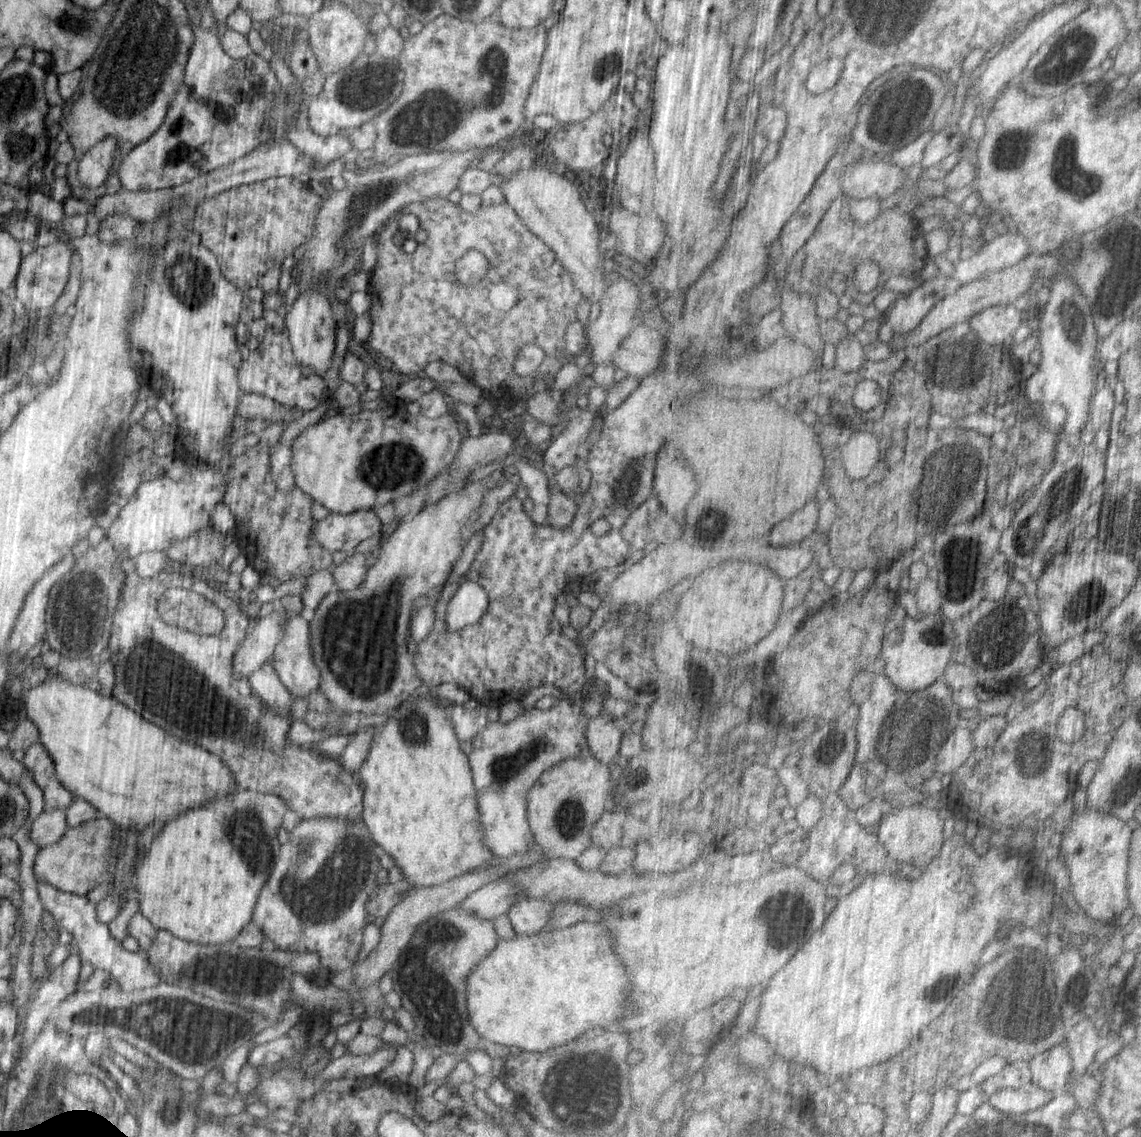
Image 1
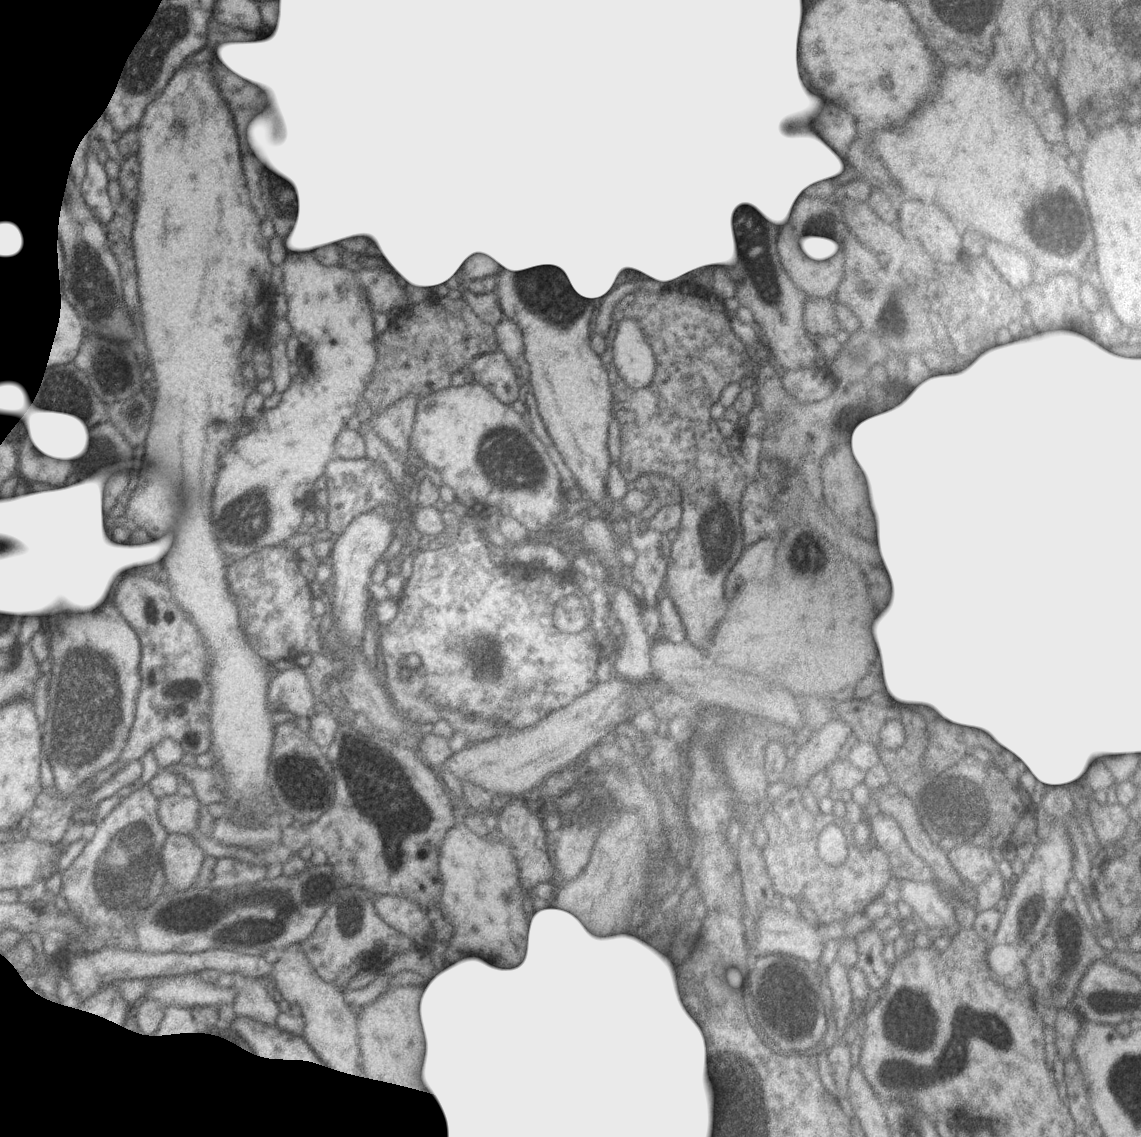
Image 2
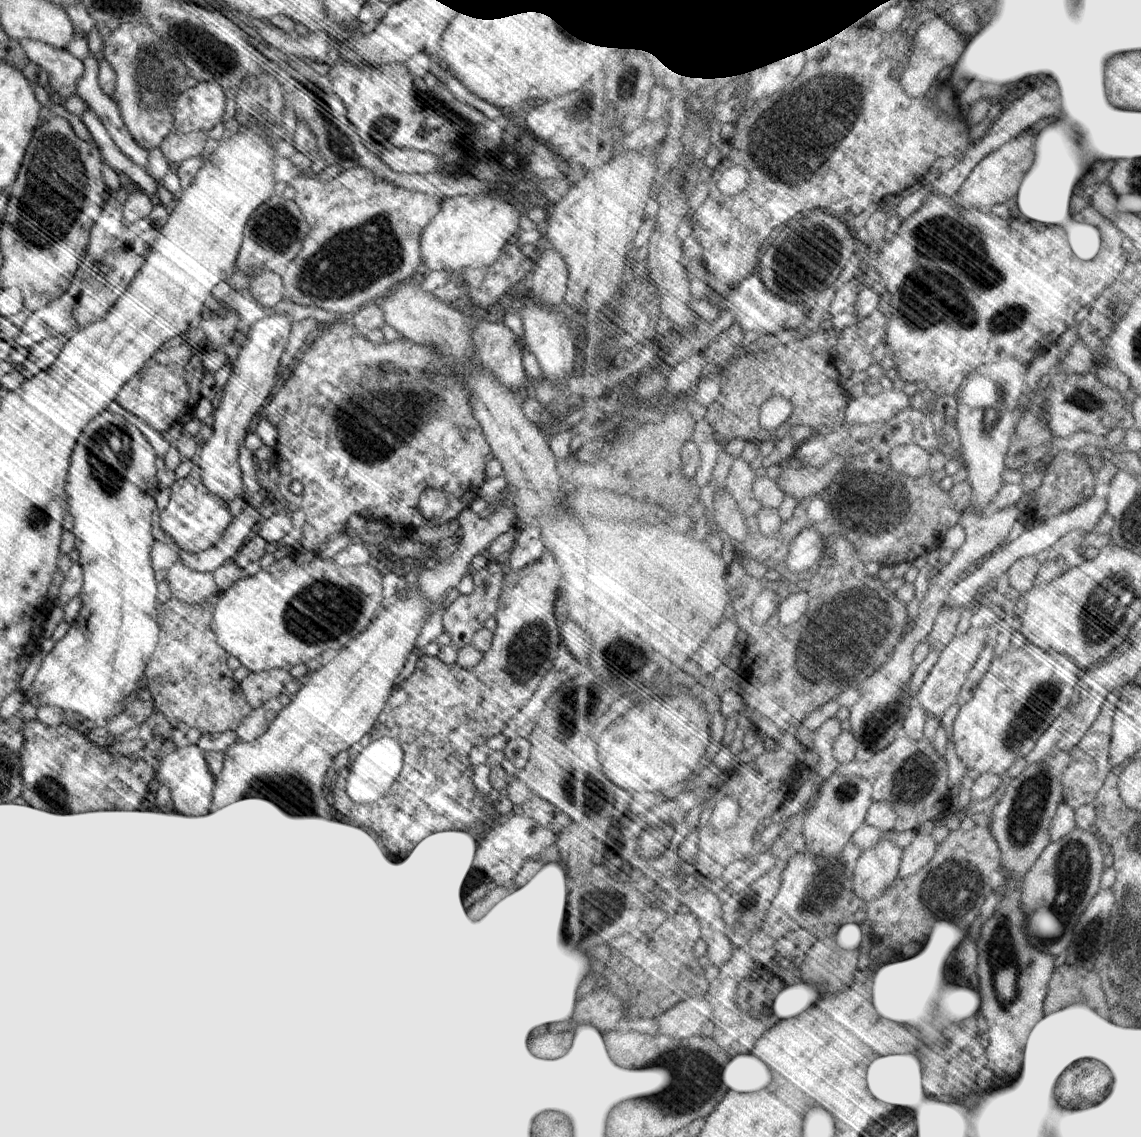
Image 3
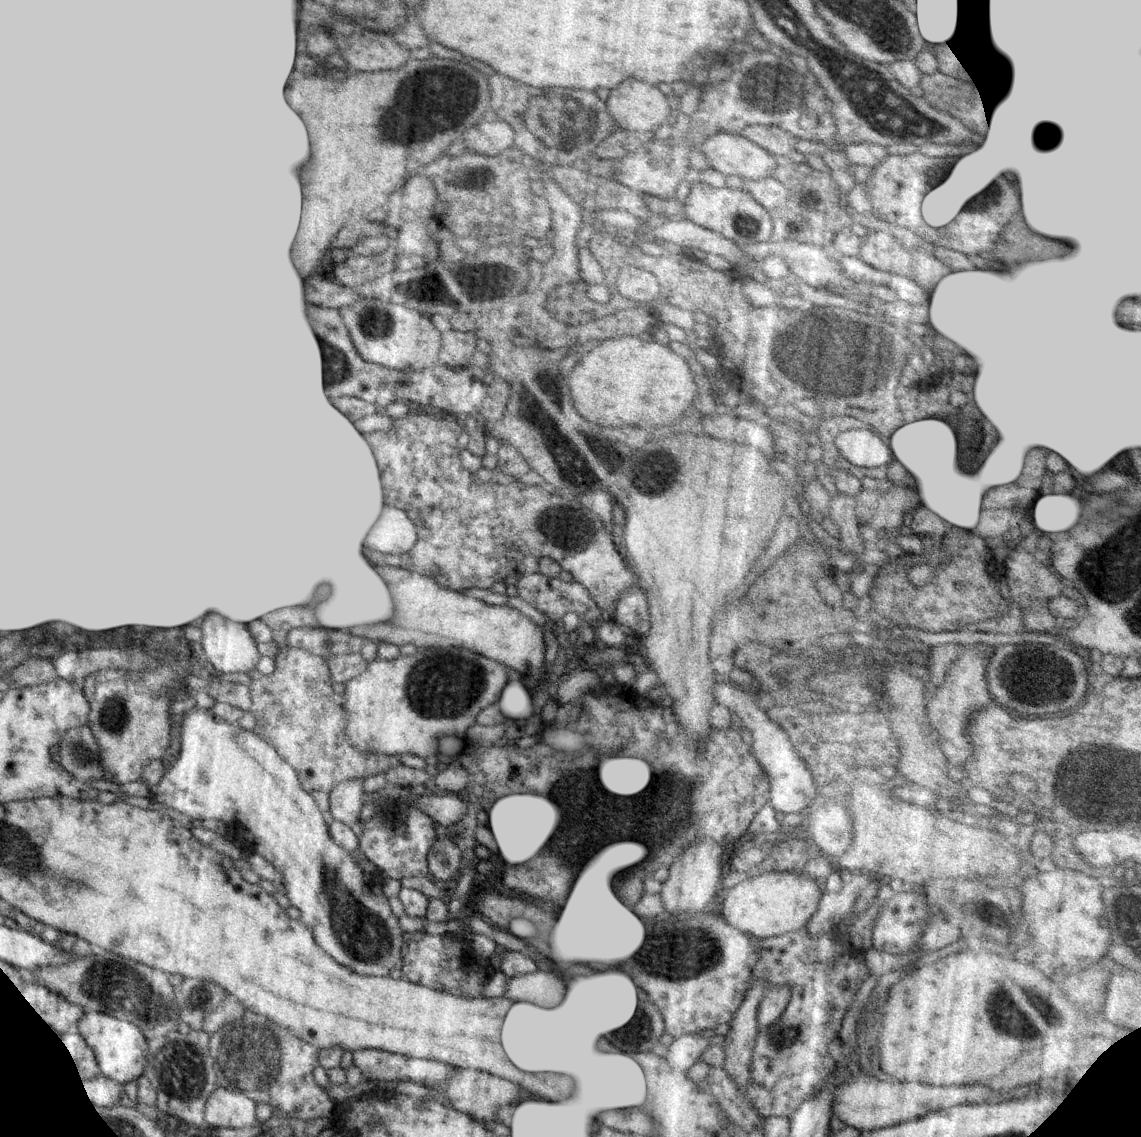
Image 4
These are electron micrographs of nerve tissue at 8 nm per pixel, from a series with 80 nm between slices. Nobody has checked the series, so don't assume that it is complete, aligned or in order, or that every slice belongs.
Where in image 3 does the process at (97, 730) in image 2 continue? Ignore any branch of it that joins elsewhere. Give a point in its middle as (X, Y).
(56, 194)

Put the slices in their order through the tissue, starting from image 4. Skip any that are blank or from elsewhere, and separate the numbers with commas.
4, 3, 2, 1

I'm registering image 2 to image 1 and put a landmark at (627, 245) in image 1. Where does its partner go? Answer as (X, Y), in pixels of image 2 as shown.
(609, 758)

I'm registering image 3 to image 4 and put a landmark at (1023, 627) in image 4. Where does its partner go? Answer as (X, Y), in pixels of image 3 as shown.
(825, 308)

